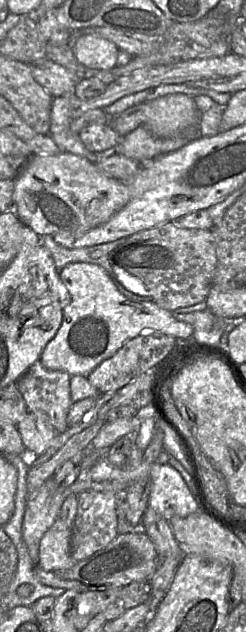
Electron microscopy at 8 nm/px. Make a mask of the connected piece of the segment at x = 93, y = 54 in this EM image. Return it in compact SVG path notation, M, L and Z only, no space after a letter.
M73 31L75 36L71 43L71 49L77 61L87 69L108 71L117 66L119 49L111 41L93 33Z

